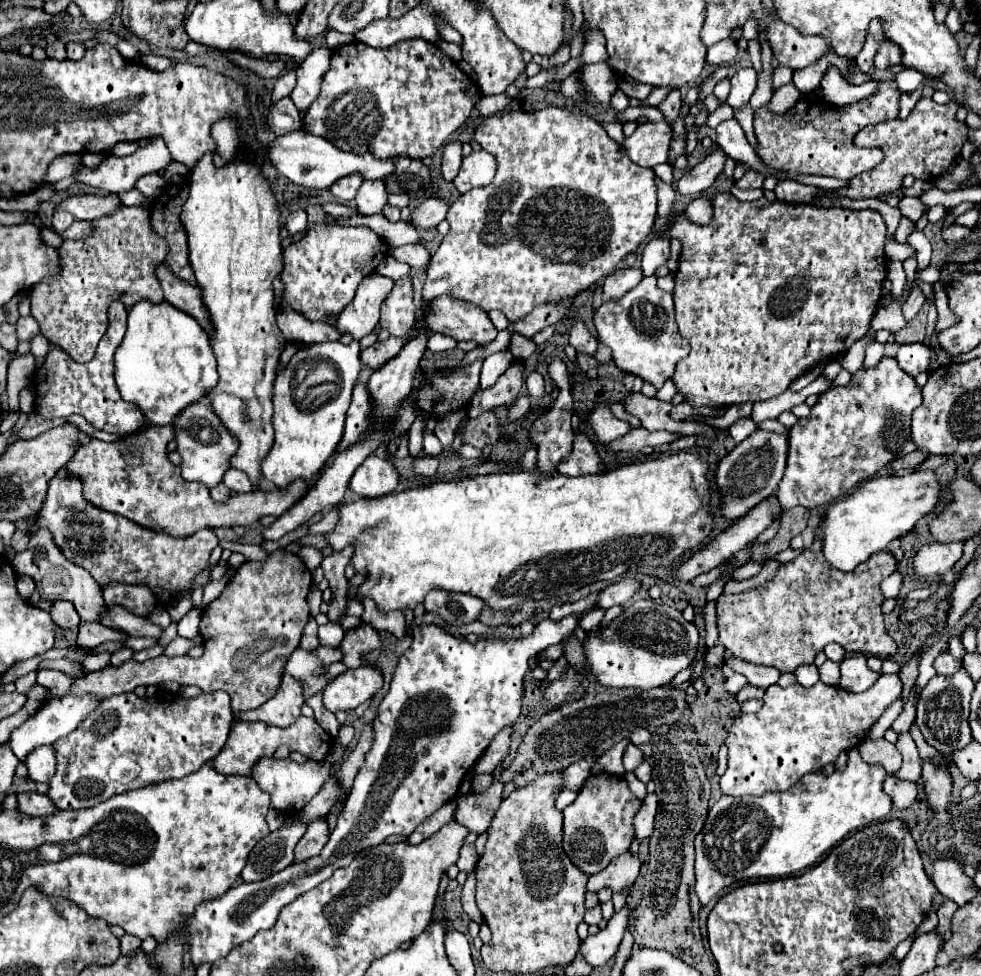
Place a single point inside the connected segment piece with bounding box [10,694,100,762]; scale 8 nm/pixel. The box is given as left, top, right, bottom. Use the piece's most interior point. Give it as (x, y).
(60, 716)

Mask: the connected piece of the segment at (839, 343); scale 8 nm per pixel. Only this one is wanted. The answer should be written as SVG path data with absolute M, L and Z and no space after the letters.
M656 180L658 186L658 218L654 224L654 236L668 238L678 238L682 242L682 252L680 252L680 262L678 262L678 272L674 276L676 286L674 286L674 312L676 312L676 322L680 326L680 334L690 340L690 354L682 358L676 364L674 372L674 384L678 392L686 396L686 402L690 402L694 408L700 406L732 406L732 404L744 404L744 402L760 402L774 398L782 394L800 374L804 374L808 368L814 364L830 362L834 360L840 352L844 352L850 344L850 338L854 334L854 342L866 336L870 328L870 320L878 308L880 302L880 286L882 280L886 278L886 256L884 256L884 236L886 236L886 226L878 210L850 210L842 206L816 206L816 204L794 204L794 202L768 202L766 198L758 198L754 202L740 202L736 200L730 192L714 194L712 196L712 220L706 226L694 224L686 218L682 210L674 208L674 188L670 184L664 184L662 180Z

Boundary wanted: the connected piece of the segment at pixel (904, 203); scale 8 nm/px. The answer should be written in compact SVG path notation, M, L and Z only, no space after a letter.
M906 196L906 198L900 200L900 212L902 212L902 216L910 218L912 222L918 222L920 216L928 212L928 206L918 198L908 198Z

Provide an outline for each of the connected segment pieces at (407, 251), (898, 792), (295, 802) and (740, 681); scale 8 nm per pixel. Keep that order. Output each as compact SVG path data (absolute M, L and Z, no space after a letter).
M408 244L400 246L392 254L398 262L408 264L410 268L424 268L430 262L430 252L422 244Z
M896 776L884 778L884 792L892 798L894 808L900 808L900 810L908 808L918 794L914 782L904 782L904 780L898 780Z
M260 758L260 762L252 768L252 778L260 786L260 790L270 794L270 806L274 810L280 810L282 814L292 816L298 810L302 810L318 794L318 790L322 788L322 784L330 776L330 768L332 768L330 760L320 760L320 762L308 760L304 764L298 764L298 762L288 760L288 758L282 758L282 760Z
M728 674L726 690L728 690L728 694L730 694L730 696L736 696L736 694L738 694L738 690L740 690L742 686L746 686L746 684L748 684L748 680L746 680L742 674Z

